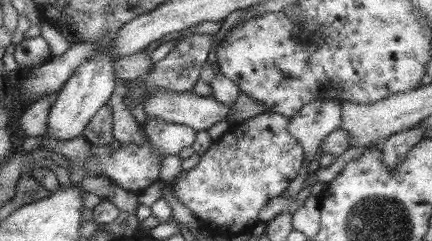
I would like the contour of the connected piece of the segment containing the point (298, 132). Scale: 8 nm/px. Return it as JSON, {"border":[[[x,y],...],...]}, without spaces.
{"border":[[[317,99],[304,104],[289,119],[287,131],[303,146],[307,156],[305,160],[311,162],[323,139],[341,125],[340,103]]]}

